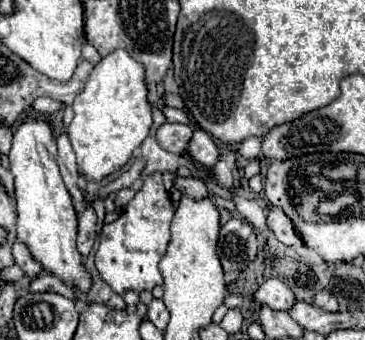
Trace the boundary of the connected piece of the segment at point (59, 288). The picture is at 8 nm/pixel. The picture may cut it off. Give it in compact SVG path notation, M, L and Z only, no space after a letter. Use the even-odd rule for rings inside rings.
M44 274L44 276L38 276L30 282L28 286L30 292L56 292L56 294L62 294L66 298L72 298L74 300L74 290L70 286L66 286L60 278L52 276L52 274Z

